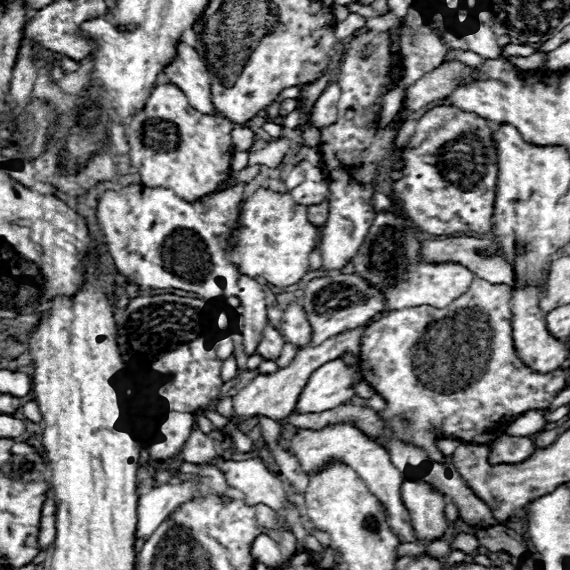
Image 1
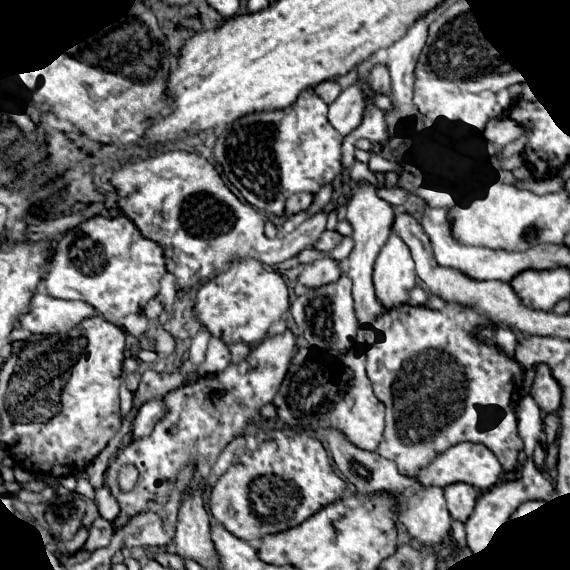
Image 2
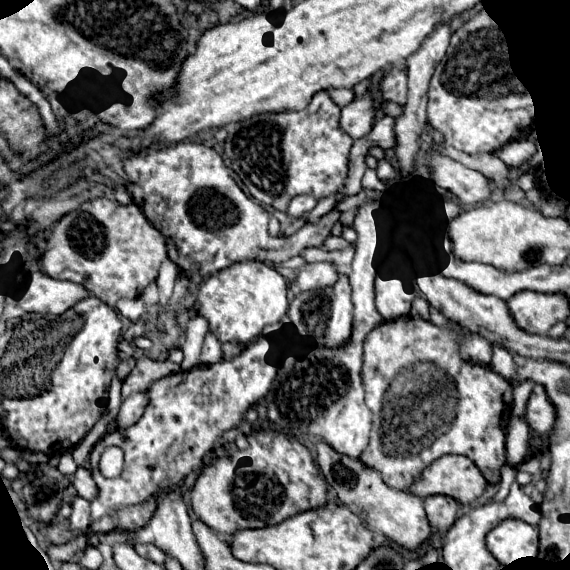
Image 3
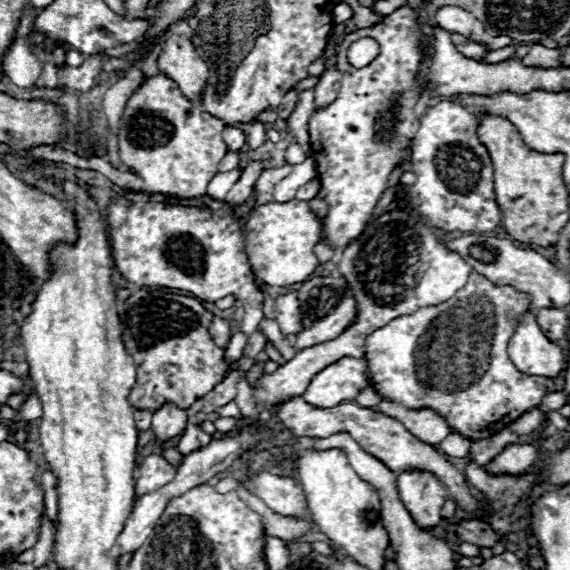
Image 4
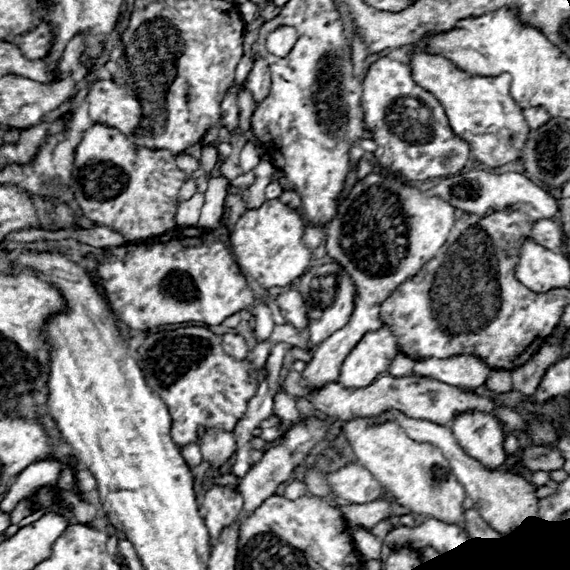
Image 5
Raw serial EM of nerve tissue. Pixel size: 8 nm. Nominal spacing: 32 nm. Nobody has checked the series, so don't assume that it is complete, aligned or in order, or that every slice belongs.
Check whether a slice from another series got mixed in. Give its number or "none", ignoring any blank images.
none

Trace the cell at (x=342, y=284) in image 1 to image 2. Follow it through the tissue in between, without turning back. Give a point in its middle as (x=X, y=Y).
(x=326, y=315)

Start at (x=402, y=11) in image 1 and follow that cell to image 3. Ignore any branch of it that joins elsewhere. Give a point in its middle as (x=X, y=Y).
(x=80, y=517)

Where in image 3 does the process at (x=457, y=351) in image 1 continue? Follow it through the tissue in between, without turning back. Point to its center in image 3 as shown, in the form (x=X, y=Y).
(x=427, y=402)

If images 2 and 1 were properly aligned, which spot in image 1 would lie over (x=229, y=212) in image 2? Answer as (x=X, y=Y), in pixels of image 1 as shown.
(x=194, y=277)

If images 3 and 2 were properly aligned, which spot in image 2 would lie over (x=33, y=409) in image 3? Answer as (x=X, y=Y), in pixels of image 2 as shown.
(x=45, y=430)

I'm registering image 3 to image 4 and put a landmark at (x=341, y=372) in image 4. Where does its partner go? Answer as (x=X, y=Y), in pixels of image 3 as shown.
(x=387, y=296)

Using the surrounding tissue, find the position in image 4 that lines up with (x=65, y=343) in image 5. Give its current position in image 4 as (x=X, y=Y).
(x=58, y=269)

